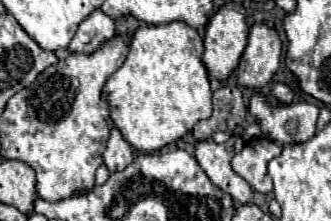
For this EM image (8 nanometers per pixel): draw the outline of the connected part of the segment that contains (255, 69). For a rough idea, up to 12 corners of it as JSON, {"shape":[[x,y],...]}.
{"shape":[[253,24],[239,86],[261,90],[281,62],[279,34]]}

